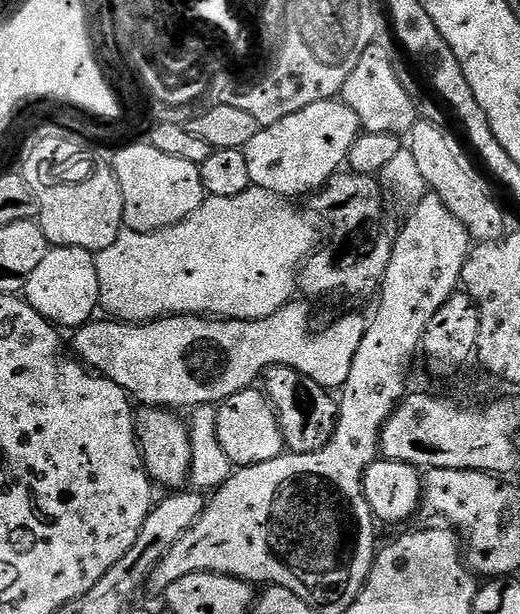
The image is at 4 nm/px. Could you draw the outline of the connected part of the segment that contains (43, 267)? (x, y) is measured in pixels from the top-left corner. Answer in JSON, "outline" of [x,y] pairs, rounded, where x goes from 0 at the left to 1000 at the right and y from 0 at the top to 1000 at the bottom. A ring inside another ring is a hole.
{"outline":[[[94,402],[88,420],[65,438],[65,446],[50,459],[44,487],[81,518],[88,518],[110,536],[144,537],[167,528],[187,513],[192,502],[192,467],[183,415],[156,404]]]}

